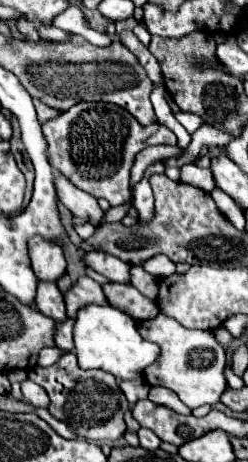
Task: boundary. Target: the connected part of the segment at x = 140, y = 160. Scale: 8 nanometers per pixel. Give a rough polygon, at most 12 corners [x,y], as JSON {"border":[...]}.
{"border":[[165,145],[143,149],[131,169],[131,185],[143,177],[151,161],[177,157],[183,149]]}

